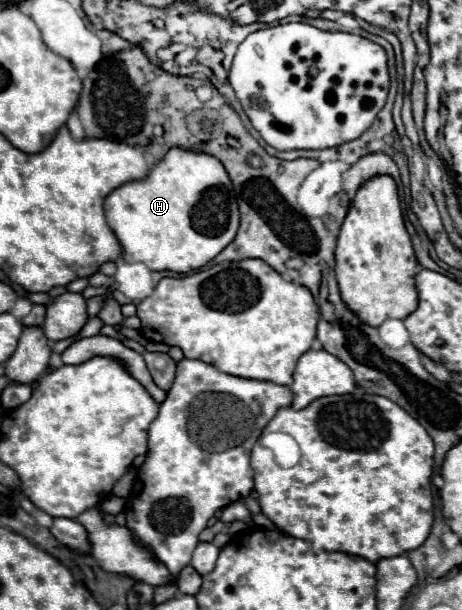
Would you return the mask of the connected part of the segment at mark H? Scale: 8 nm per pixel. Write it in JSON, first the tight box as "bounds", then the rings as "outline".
{"bounds":[105,148,239,274],"outline":[[[171,148],[155,166],[153,170],[147,174],[147,178],[141,178],[141,180],[133,180],[133,182],[127,182],[127,184],[121,184],[119,188],[115,188],[107,198],[105,198],[105,216],[107,216],[107,222],[111,226],[111,230],[115,232],[121,248],[123,248],[123,258],[127,262],[143,262],[147,264],[152,271],[164,271],[171,270],[171,272],[179,272],[179,274],[189,274],[189,272],[195,272],[199,268],[203,268],[207,262],[211,262],[227,244],[233,242],[235,234],[237,234],[237,228],[239,228],[239,208],[237,208],[237,200],[235,200],[235,192],[233,192],[233,184],[229,180],[229,174],[227,170],[223,168],[223,164],[211,156],[211,154],[205,154],[205,152],[193,152],[193,150],[183,150],[183,148]]]}

